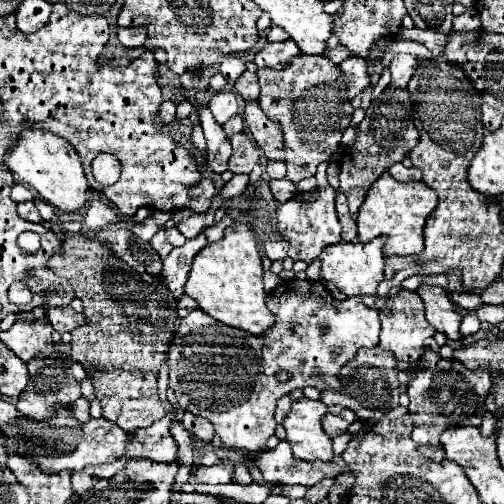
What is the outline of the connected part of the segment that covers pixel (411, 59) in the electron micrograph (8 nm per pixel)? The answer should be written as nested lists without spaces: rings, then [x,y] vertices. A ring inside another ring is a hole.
[[[397,54],[391,60],[391,66],[389,66],[389,70],[391,70],[391,86],[393,88],[407,88],[407,82],[415,72],[417,62],[419,60],[415,56],[411,56],[411,54]]]

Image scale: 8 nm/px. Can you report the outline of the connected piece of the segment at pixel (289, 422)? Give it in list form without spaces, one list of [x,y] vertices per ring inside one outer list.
[[[293,400],[291,410],[283,420],[283,426],[287,430],[285,438],[291,444],[295,458],[323,462],[329,462],[333,458],[331,440],[321,428],[321,416],[325,412],[327,406],[321,400]]]

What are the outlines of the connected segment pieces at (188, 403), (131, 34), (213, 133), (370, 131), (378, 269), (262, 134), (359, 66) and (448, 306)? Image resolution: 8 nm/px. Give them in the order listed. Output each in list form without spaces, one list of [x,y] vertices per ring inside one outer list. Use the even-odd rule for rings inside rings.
[[[311,280],[281,282],[281,288],[277,288],[267,298],[267,304],[279,304],[277,320],[261,336],[251,336],[247,332],[221,324],[213,320],[211,316],[203,314],[199,308],[179,320],[179,328],[175,334],[177,340],[173,340],[173,344],[169,346],[171,388],[175,390],[175,396],[181,408],[211,420],[215,432],[221,436],[221,442],[227,448],[243,448],[249,452],[261,452],[267,444],[267,438],[275,434],[275,426],[277,426],[273,420],[275,404],[285,392],[291,392],[295,388],[307,388],[307,386],[325,390],[327,384],[333,388],[339,388],[341,366],[349,362],[349,358],[353,358],[353,354],[359,348],[377,346],[379,330],[381,330],[377,308],[365,306],[359,296],[339,302],[329,294],[329,290],[323,290],[323,288],[325,288],[323,284],[311,282]],[[201,338],[217,338],[217,342],[209,344],[209,342],[203,342]],[[281,370],[289,372],[287,382],[281,382],[277,378],[277,372]]]
[[[119,28],[117,36],[119,36],[119,42],[123,46],[127,46],[127,48],[143,46],[145,44],[145,38],[147,38],[145,30],[141,30],[141,28]]]
[[[207,106],[201,108],[199,122],[201,122],[203,134],[207,140],[207,166],[209,166],[209,170],[221,174],[227,170],[227,160],[231,156],[229,138],[225,136],[223,128],[217,124],[217,120],[213,118],[213,114]]]
[[[387,90],[385,94],[381,94],[379,100],[375,100],[367,108],[353,148],[347,148],[341,158],[341,174],[339,174],[341,188],[339,190],[347,194],[351,214],[357,214],[371,184],[393,164],[401,162],[403,156],[409,154],[411,148],[415,146],[419,132],[413,126],[413,116],[409,106],[411,106],[411,100],[407,90]]]
[[[377,236],[375,240],[361,244],[361,242],[337,242],[337,244],[329,244],[325,246],[325,250],[321,252],[321,276],[329,282],[333,282],[345,296],[357,296],[357,294],[375,294],[379,282],[383,280],[383,270],[385,270],[385,262],[383,262],[383,248],[385,244],[385,236]]]
[[[249,100],[245,104],[243,116],[247,120],[247,126],[249,126],[255,142],[263,150],[263,154],[269,160],[283,160],[285,152],[283,152],[283,134],[281,134],[281,128],[277,126],[277,122],[269,120],[263,114],[263,110],[259,106],[259,100]]]
[[[349,56],[341,62],[341,70],[345,72],[345,84],[349,100],[353,100],[363,88],[371,86],[371,76],[367,72],[367,62],[361,62],[359,56]]]
[[[421,284],[415,290],[423,302],[425,302],[425,316],[427,322],[443,332],[447,338],[451,340],[459,340],[459,324],[461,324],[461,316],[455,312],[453,302],[449,300],[447,292],[441,286],[429,286],[429,284]]]

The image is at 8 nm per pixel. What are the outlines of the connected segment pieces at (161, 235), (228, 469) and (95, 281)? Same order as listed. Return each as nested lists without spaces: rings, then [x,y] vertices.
[[[159,230],[159,232],[153,236],[151,246],[153,246],[153,250],[155,250],[155,252],[161,256],[161,260],[165,260],[165,258],[167,258],[167,254],[173,250],[173,246],[167,242],[165,230]]]
[[[221,462],[217,466],[199,466],[195,472],[197,484],[227,484],[231,482],[233,474],[233,464],[231,462]]]
[[[83,234],[65,238],[61,250],[47,260],[47,268],[57,276],[67,278],[75,297],[83,300],[83,314],[89,318],[89,326],[71,332],[71,358],[81,362],[87,370],[87,376],[93,380],[95,396],[103,406],[103,416],[119,424],[123,430],[147,428],[153,422],[161,420],[165,412],[157,394],[157,374],[167,346],[173,340],[177,320],[177,302],[163,284],[161,276],[139,274],[131,270],[117,256],[109,254],[109,248],[105,244],[95,242],[95,238],[85,238]]]

